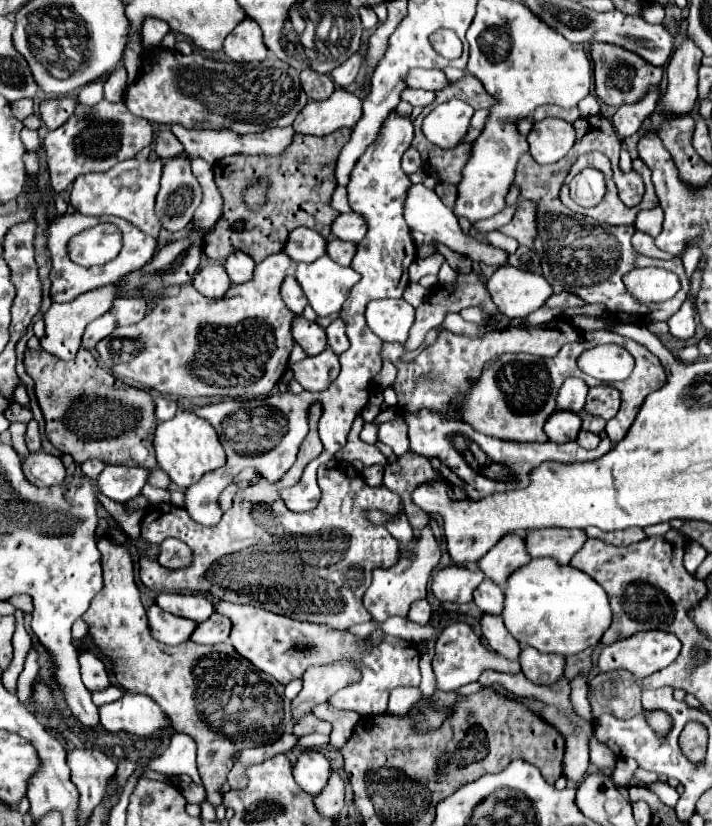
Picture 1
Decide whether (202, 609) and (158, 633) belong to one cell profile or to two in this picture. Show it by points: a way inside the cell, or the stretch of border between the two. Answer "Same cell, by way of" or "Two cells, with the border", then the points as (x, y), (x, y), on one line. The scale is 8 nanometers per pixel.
Two cells, with the border (155, 604), (173, 615), (198, 621), (198, 623)

